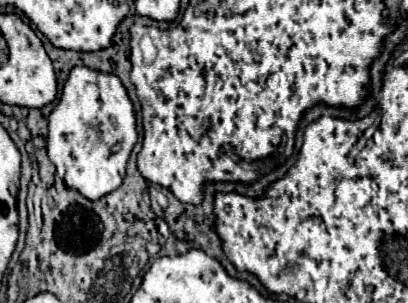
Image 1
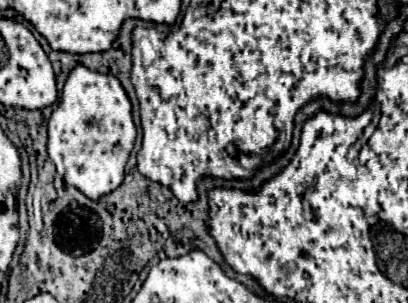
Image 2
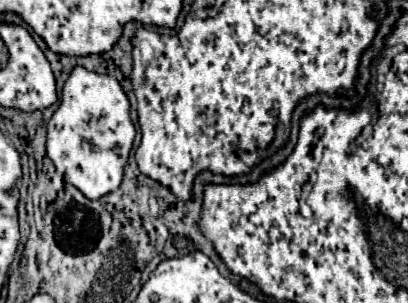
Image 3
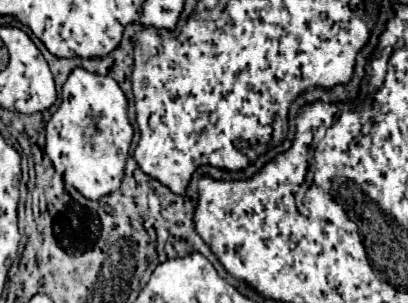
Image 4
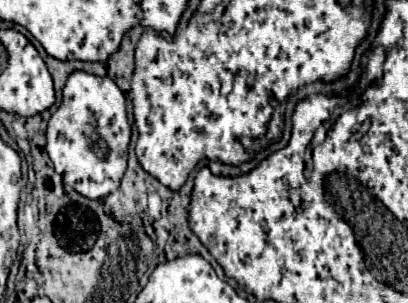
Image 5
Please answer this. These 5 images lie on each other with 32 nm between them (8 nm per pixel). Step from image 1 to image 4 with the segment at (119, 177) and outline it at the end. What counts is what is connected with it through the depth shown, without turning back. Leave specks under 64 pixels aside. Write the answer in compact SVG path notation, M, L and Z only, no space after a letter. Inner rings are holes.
M84 68L72 70L62 88L62 104L46 126L46 154L56 168L62 164L64 182L88 200L98 200L118 190L132 138L128 100L116 80L86 72Z

